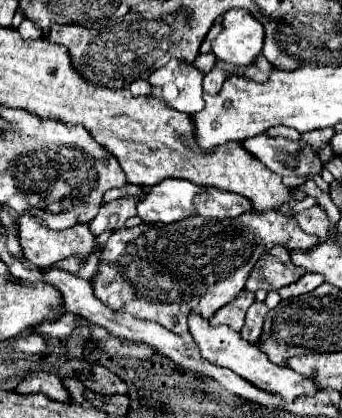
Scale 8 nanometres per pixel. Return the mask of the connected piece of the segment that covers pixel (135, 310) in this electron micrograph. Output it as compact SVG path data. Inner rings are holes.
M274 211L260 215L244 213L234 219L194 215L178 223L142 223L132 229L122 227L110 235L98 257L100 265L92 277L92 287L96 297L112 311L156 321L172 333L188 331L186 317L190 311L198 311L212 325L228 325L240 331L246 311L254 303L254 293L242 287L262 253L272 247L310 251L316 245L318 237L306 235L296 219ZM184 225L194 225L194 231L186 231Z

